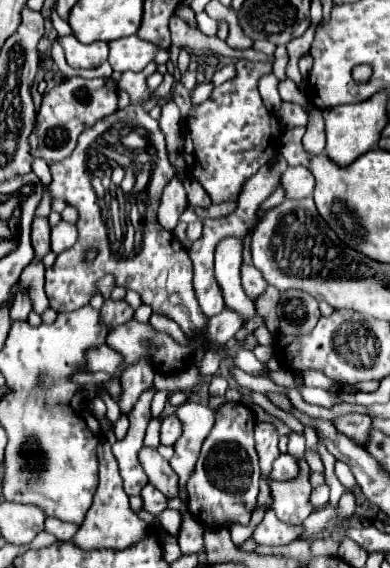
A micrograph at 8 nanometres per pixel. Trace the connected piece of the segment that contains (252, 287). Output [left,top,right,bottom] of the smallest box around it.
[242,264,268,300]

